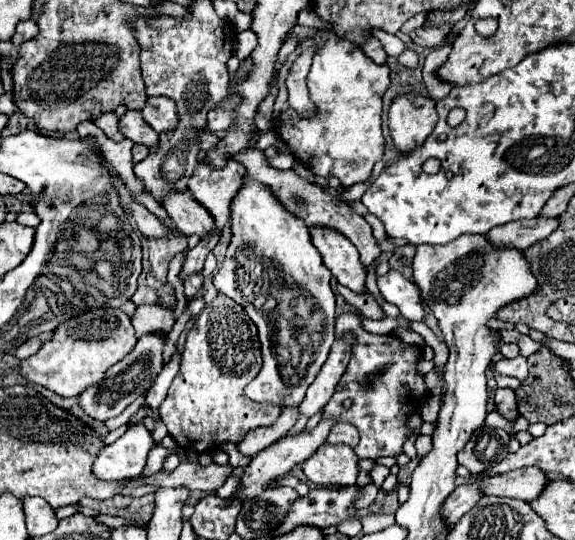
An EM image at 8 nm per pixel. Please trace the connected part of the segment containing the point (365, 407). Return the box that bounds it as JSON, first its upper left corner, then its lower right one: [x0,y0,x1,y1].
[323,313,429,459]

